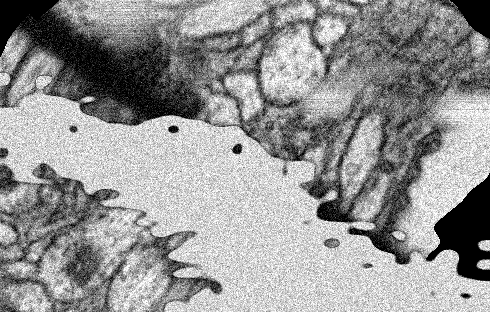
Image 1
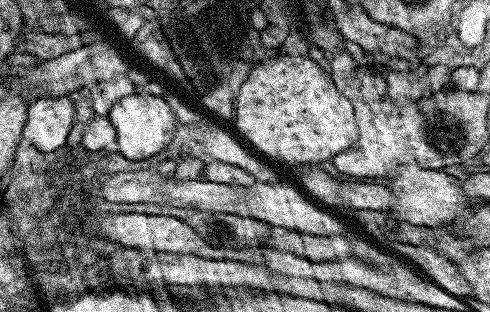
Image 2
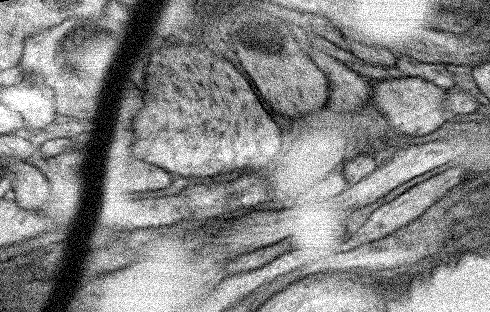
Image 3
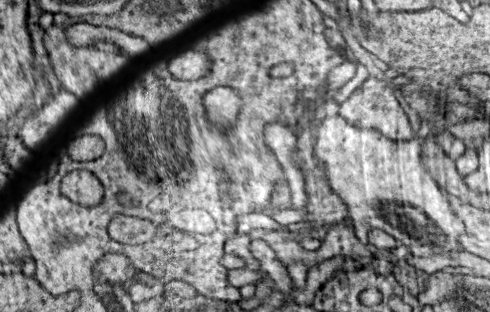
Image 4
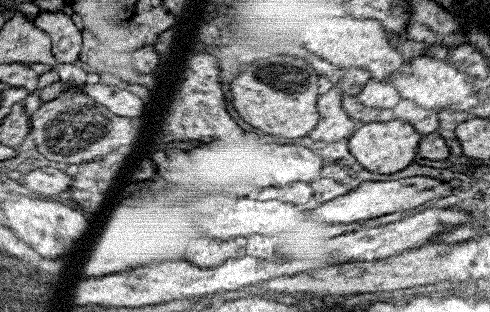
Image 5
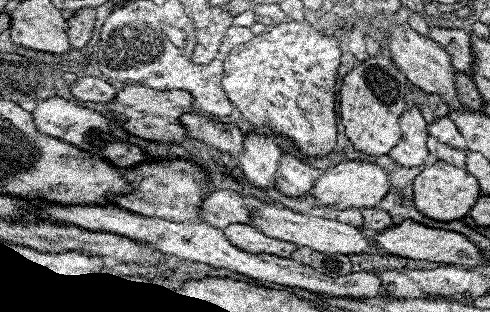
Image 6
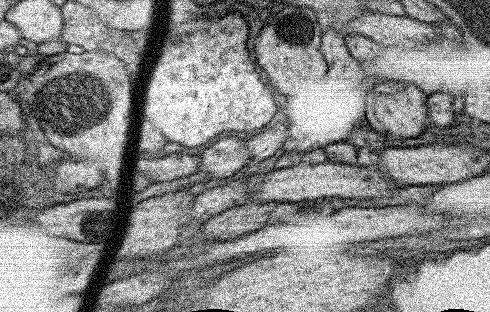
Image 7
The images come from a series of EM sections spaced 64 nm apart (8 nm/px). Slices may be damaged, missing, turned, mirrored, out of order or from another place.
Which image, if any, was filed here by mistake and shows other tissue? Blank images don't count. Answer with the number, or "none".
4

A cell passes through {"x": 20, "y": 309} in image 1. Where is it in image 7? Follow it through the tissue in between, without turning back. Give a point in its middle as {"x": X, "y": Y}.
{"x": 4, "y": 116}

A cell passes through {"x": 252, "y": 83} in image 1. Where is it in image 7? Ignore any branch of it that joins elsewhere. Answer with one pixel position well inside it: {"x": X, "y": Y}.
{"x": 345, "y": 71}

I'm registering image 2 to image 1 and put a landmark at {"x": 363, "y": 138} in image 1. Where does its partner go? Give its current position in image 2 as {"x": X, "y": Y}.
{"x": 142, "y": 227}

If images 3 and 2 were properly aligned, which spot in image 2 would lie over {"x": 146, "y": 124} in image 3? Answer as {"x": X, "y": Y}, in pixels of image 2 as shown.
{"x": 343, "y": 104}

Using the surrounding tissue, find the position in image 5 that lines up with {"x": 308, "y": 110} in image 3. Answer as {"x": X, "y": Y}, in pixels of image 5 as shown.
{"x": 283, "y": 136}

